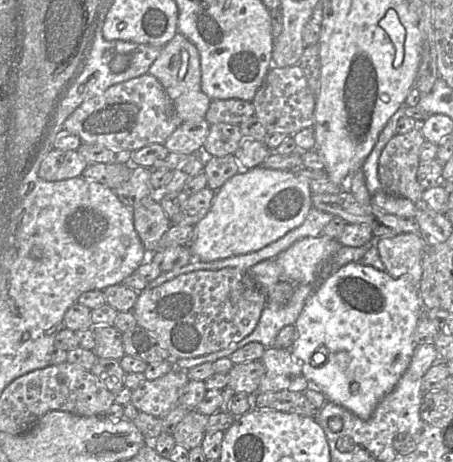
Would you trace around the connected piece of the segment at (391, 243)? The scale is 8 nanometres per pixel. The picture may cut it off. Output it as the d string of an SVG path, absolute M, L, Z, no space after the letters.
M402 233L393 237L381 237L376 246L389 275L411 279L413 284L420 283L424 254L424 240L420 234Z

